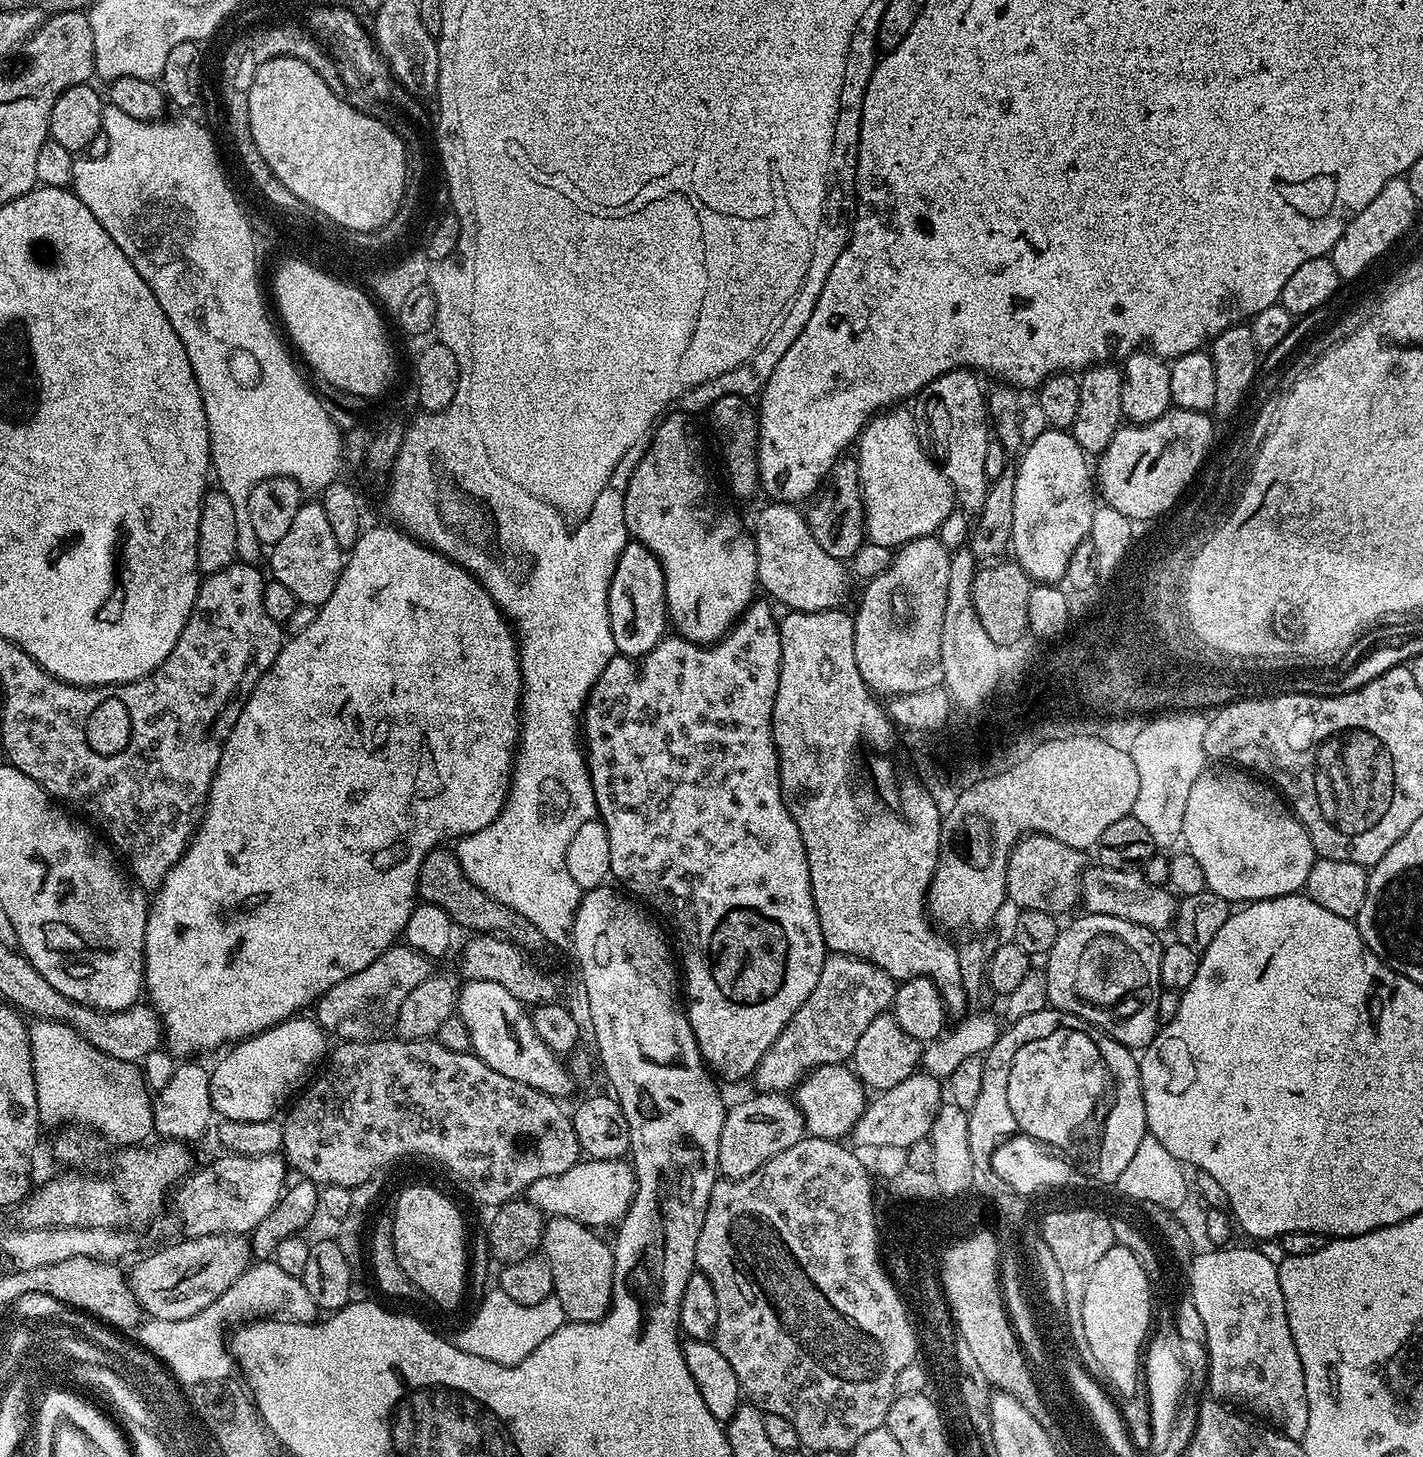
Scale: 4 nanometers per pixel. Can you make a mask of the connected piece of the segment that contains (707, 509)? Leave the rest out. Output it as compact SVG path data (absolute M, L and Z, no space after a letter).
M672 410L657 423L654 429L656 437L645 450L644 457L635 461L630 482L624 491L624 521L629 537L651 550L662 566L664 597L671 627L691 644L707 646L721 640L753 603L755 596L752 595L758 592L758 558L753 533L744 529L739 514L716 489L708 473L708 464L695 438L684 425L687 420L690 420L689 413Z

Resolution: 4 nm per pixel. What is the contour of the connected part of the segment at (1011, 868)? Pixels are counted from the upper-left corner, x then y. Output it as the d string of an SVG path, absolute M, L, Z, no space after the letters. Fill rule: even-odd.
M1024 834L1016 841L1004 867L1006 896L1020 910L1042 910L1053 914L1068 912L1082 896L1082 877L1086 871L1085 853L1049 836Z

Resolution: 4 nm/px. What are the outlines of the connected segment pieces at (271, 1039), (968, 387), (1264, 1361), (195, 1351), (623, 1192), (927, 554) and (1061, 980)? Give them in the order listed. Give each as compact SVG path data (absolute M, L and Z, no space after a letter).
M292 1017L256 1036L239 1041L215 1068L213 1066L208 1085L215 1115L230 1121L256 1123L270 1120L281 1107L281 1110L285 1107L292 1095L305 1087L328 1050L327 1033L318 1020L306 1017Z
M955 368L944 372L930 385L930 393L938 403L944 407L944 416L948 419L948 449L944 452L942 467L950 486L956 495L957 505L971 514L978 514L982 510L982 502L986 502L990 477L986 474L986 450L990 443L990 417L985 393L980 393L980 384L976 381L977 373L967 368Z
M1216 1246L1208 1250L1212 1252L1193 1255L1192 1269L1189 1270L1187 1291L1192 1294L1199 1317L1202 1318L1202 1326L1205 1327L1203 1343L1208 1343L1206 1385L1215 1399L1245 1413L1253 1412L1248 1414L1257 1421L1275 1428L1292 1440L1303 1441L1310 1422L1310 1406L1306 1398L1302 1362L1294 1346L1294 1334L1290 1334L1290 1322L1286 1318L1286 1302L1278 1282L1280 1270L1277 1261L1272 1261L1266 1253L1256 1248L1232 1247Z
M258 1260L238 1276L229 1290L198 1314L186 1319L143 1321L137 1327L136 1340L169 1370L180 1385L191 1388L204 1381L227 1380L233 1375L234 1361L226 1335L226 1322L230 1318L246 1322L260 1317L287 1315L289 1319L313 1323L319 1314L320 1309L301 1277L288 1274L274 1260Z
M581 1159L570 1170L550 1178L530 1182L526 1200L549 1217L565 1216L587 1224L593 1230L604 1230L607 1224L619 1225L628 1213L632 1197L636 1195L636 1174L627 1159Z
M923 536L914 542L903 545L893 555L892 565L882 574L878 574L874 579L867 581L863 585L864 593L860 596L860 605L854 611L854 658L858 662L858 674L862 674L865 684L873 693L888 692L887 694L897 694L906 692L917 692L918 690L930 690L937 687L942 681L942 620L946 611L947 582L949 581L951 555L949 549L944 549L944 544L936 536Z
M1097 912L1083 915L1073 924L1065 923L1061 927L1058 942L1054 942L1046 957L1049 1005L1060 1012L1069 1012L1090 1022L1110 1038L1122 1042L1122 1046L1143 1050L1148 1047L1158 1031L1156 1015L1158 998L1162 991L1158 974L1161 941L1156 941L1157 933L1153 929L1126 922L1126 918L1114 918L1110 914Z

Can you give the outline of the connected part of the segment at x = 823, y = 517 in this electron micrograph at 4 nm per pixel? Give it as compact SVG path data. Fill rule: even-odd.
M841 459L832 469L826 483L806 509L810 534L814 536L818 546L822 546L822 550L826 550L832 558L843 562L851 561L852 556L858 554L858 550L866 542L860 469L851 459L847 459Z

